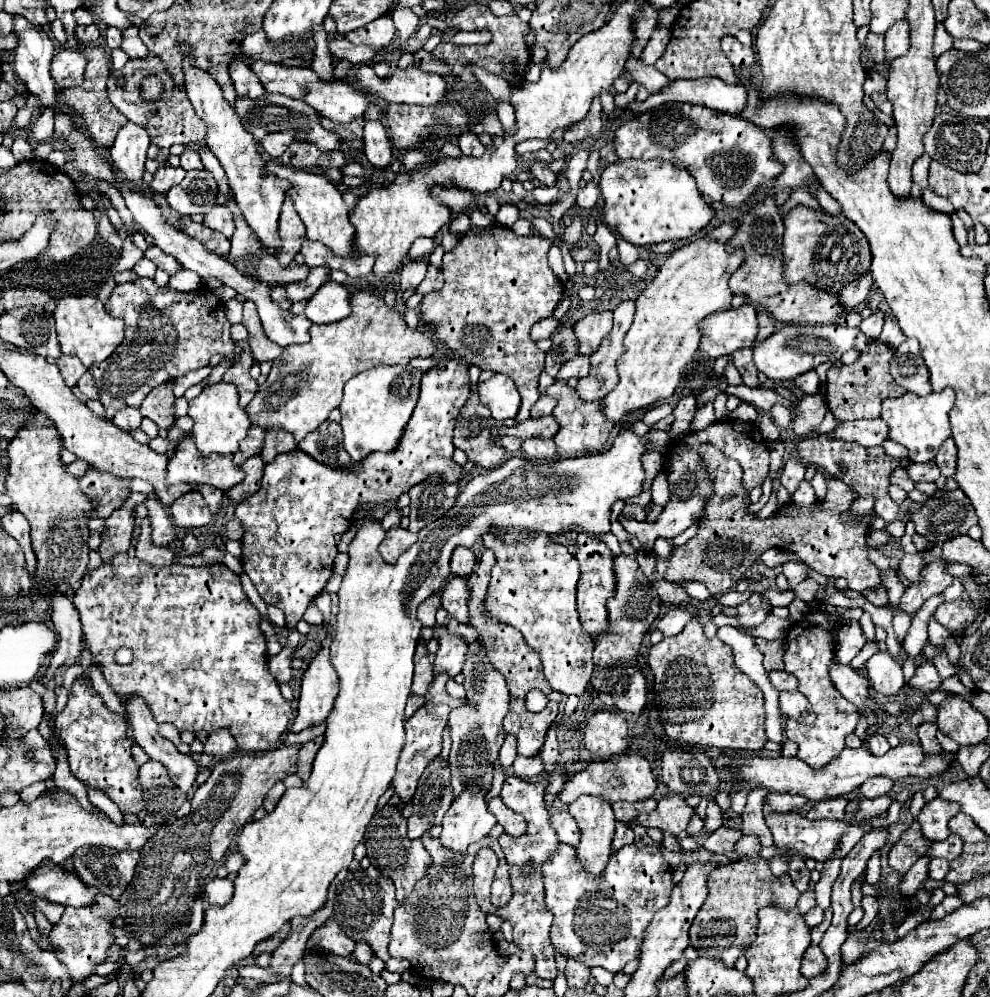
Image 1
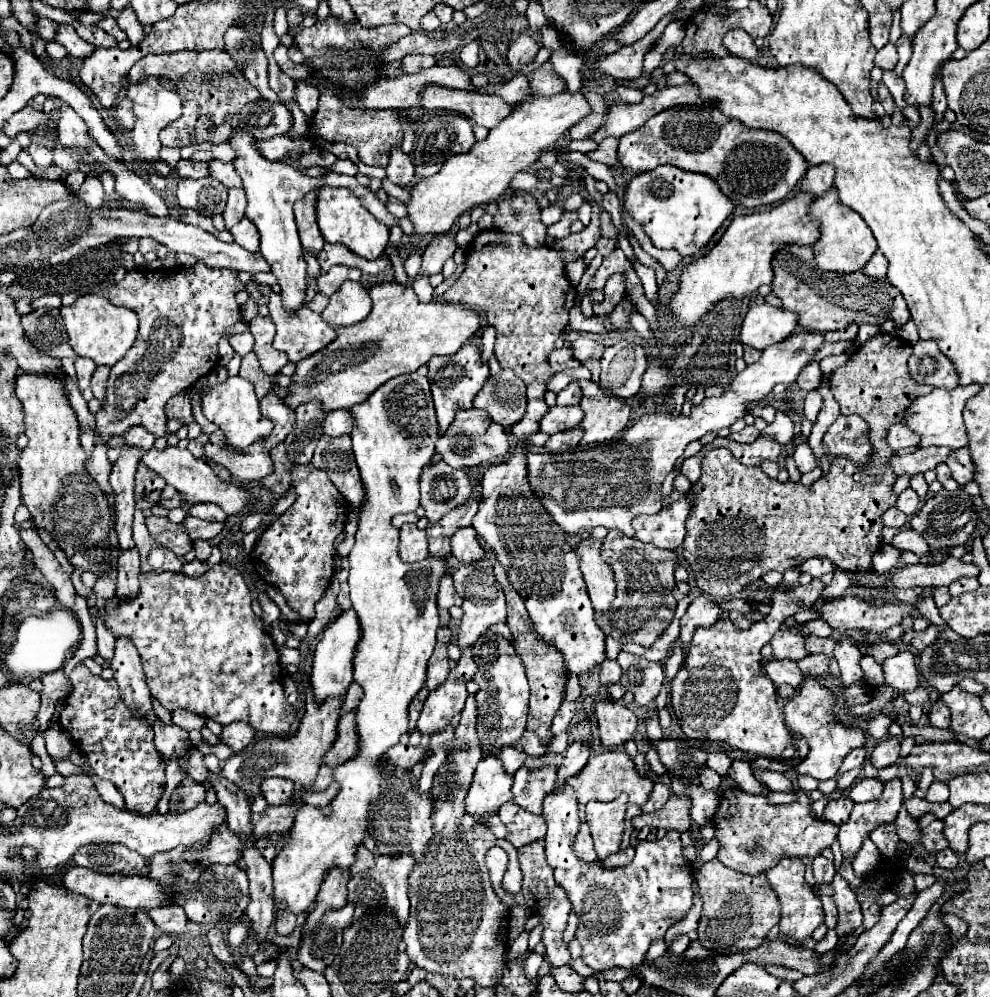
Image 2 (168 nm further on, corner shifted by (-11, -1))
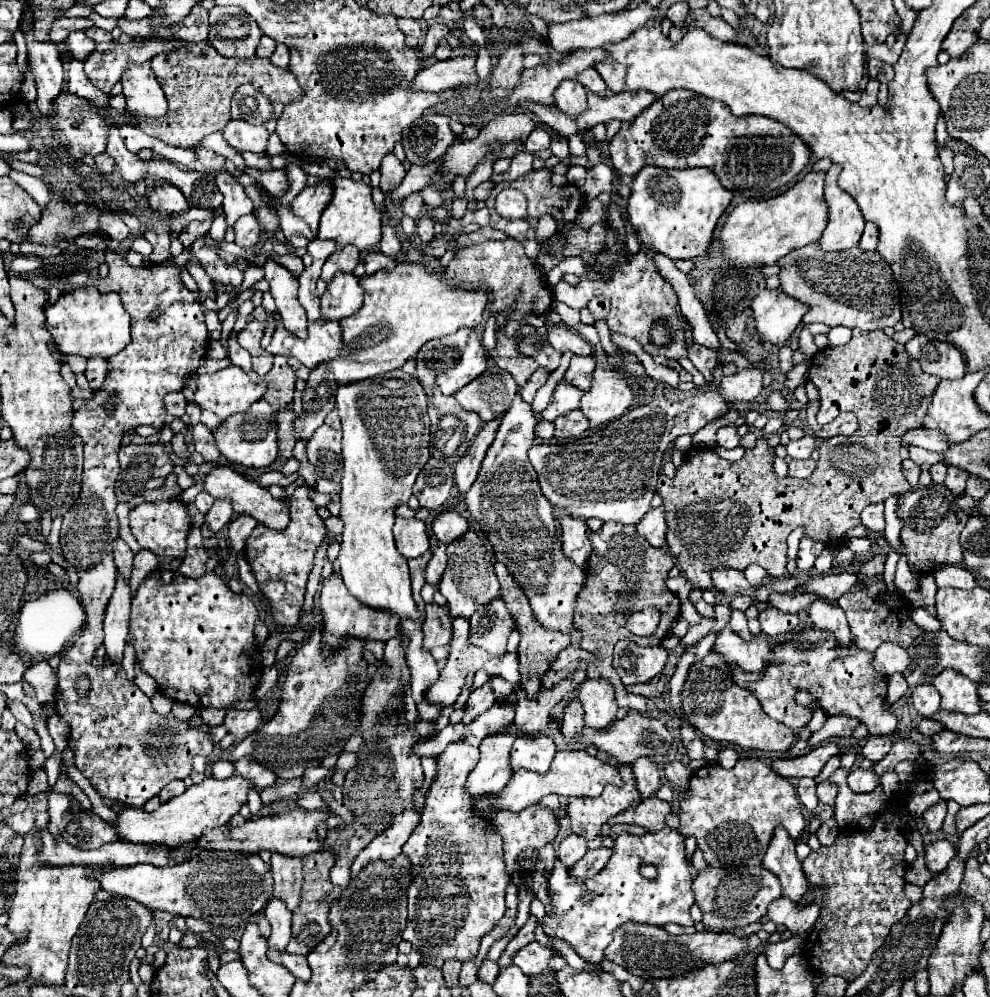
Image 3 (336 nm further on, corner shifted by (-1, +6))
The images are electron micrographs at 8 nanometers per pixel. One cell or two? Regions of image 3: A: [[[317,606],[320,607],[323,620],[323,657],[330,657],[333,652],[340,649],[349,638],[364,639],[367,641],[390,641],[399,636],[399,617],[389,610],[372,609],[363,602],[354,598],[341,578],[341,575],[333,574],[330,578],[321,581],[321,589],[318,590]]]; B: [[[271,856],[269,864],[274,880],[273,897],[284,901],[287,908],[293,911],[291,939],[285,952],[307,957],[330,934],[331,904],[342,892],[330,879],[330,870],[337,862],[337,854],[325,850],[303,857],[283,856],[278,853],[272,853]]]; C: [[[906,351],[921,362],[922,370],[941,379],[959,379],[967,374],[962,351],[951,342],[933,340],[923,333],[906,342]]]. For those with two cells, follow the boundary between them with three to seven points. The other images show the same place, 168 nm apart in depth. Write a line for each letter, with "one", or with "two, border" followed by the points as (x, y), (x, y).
A: one
B: two, border (302, 857), (300, 898), (293, 911)
C: one

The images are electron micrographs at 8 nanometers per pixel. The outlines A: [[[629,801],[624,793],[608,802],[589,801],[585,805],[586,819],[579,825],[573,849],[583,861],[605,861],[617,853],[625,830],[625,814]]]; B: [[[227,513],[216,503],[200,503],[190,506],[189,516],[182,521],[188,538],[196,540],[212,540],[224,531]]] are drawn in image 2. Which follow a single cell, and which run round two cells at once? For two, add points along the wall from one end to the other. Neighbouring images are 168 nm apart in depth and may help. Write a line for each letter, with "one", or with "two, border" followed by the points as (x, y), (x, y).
A: two, border (585, 820), (592, 840), (598, 860)
B: two, border (189, 516), (206, 520), (223, 522)

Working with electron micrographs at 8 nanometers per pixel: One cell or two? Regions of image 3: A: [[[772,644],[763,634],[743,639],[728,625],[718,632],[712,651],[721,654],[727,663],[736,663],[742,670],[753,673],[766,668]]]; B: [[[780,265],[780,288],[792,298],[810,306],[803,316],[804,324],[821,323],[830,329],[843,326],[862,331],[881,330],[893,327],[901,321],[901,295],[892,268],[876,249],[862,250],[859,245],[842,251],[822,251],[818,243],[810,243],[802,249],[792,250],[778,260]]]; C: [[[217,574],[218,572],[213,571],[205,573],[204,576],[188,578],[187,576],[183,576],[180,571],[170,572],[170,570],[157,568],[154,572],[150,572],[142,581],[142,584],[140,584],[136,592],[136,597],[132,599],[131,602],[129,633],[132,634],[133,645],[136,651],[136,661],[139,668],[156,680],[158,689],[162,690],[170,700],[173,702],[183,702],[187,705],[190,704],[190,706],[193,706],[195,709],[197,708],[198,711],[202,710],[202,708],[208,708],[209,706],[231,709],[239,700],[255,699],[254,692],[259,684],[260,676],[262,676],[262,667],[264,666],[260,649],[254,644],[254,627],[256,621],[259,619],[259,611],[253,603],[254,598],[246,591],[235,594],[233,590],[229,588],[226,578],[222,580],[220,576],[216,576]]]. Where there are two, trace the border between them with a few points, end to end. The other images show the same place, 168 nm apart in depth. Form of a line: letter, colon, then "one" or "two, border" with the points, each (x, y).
A: one
B: one
C: one

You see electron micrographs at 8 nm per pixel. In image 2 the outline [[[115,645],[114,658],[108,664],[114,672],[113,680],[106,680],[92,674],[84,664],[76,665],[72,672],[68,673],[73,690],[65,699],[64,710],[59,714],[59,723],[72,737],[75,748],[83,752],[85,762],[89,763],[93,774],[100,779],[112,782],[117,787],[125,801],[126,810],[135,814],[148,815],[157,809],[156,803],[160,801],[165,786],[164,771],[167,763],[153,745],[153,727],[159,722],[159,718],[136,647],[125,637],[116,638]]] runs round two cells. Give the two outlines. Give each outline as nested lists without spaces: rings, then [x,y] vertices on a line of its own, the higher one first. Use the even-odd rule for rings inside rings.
[[[125,637],[116,638],[115,645],[114,658],[108,665],[114,672],[121,700],[133,716],[154,727],[159,718],[136,647]]]
[[[84,664],[76,665],[68,675],[73,690],[65,699],[59,723],[72,737],[75,748],[83,752],[93,774],[117,787],[127,811],[140,815],[155,812],[165,786],[167,763],[153,745],[153,727],[125,708],[115,680],[92,674]]]

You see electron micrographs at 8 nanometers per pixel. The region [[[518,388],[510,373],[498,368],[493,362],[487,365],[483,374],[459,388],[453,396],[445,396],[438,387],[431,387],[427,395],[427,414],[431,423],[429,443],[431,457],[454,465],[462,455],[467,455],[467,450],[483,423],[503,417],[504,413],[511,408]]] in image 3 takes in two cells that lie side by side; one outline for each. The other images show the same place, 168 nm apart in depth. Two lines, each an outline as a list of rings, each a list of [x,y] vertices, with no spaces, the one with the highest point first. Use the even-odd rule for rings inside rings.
[[[490,362],[486,371],[466,386],[459,388],[453,398],[462,409],[475,413],[483,423],[503,417],[511,408],[518,385],[510,373]]]
[[[431,387],[428,392],[427,414],[431,423],[429,450],[431,457],[454,465],[462,455],[467,455],[474,438],[483,426],[480,417],[462,409],[453,396],[445,396],[438,387]]]

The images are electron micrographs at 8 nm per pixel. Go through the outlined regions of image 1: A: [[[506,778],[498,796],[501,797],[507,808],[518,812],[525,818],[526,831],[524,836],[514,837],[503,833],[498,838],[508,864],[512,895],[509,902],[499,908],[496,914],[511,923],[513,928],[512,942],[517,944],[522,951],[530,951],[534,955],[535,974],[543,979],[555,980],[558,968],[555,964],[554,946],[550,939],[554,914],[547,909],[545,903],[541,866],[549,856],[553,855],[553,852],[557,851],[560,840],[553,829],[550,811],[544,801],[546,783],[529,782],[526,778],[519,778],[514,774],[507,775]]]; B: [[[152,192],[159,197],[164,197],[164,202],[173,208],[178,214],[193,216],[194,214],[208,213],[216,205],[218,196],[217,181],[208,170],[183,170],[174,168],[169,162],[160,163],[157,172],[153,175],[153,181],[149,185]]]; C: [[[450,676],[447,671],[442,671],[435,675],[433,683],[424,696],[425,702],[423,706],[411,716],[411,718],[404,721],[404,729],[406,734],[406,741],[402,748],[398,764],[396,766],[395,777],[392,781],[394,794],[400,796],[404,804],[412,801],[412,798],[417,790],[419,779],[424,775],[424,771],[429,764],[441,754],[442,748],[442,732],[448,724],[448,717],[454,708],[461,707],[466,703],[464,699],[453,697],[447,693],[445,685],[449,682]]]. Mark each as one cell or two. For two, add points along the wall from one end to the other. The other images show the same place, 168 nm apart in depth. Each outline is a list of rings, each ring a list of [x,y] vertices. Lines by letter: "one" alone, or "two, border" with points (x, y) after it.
A: one
B: two, border (186, 171), (182, 179), (164, 196)
C: one

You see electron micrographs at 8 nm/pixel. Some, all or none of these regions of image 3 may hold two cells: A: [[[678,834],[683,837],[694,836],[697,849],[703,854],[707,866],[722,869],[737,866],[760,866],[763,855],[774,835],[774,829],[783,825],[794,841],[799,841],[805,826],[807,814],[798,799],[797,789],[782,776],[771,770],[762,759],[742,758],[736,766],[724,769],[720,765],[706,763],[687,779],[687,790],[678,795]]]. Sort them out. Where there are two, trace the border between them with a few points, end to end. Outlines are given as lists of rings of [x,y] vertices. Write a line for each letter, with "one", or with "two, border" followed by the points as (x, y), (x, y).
A: one

